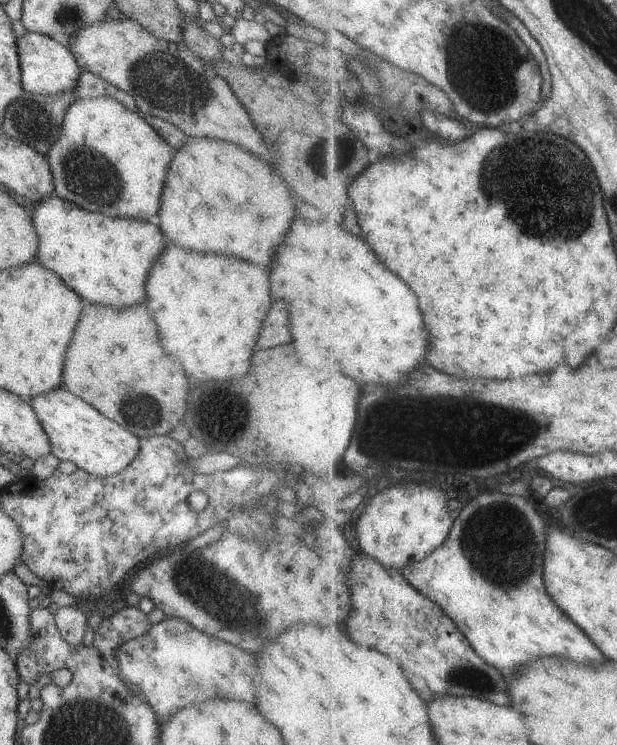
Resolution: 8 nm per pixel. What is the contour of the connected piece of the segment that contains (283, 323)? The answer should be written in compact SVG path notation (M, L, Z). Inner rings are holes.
M274 302L262 324L256 348L274 348L278 344L288 344L290 340L292 338L288 328L288 304Z

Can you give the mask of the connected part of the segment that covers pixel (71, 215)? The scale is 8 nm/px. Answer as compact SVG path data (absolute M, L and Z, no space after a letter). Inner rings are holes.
M54 193L37 203L32 202L29 212L37 234L36 258L44 268L50 268L82 298L94 304L128 306L145 302L145 280L154 261L166 246L164 233L154 220L138 220L126 217L112 218L102 213L80 208L77 204L64 200Z

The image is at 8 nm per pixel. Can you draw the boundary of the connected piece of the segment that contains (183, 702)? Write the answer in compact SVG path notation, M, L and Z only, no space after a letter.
M165 616L148 632L123 642L117 659L123 681L132 692L144 696L162 723L177 710L198 700L234 698L256 702L252 678L248 676L248 670L254 670L252 656L176 617Z

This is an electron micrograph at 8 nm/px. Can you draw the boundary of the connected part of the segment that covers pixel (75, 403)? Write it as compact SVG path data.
M64 387L43 392L28 402L48 435L51 453L61 461L70 460L79 469L108 478L122 472L138 456L139 438L133 432L105 417Z

